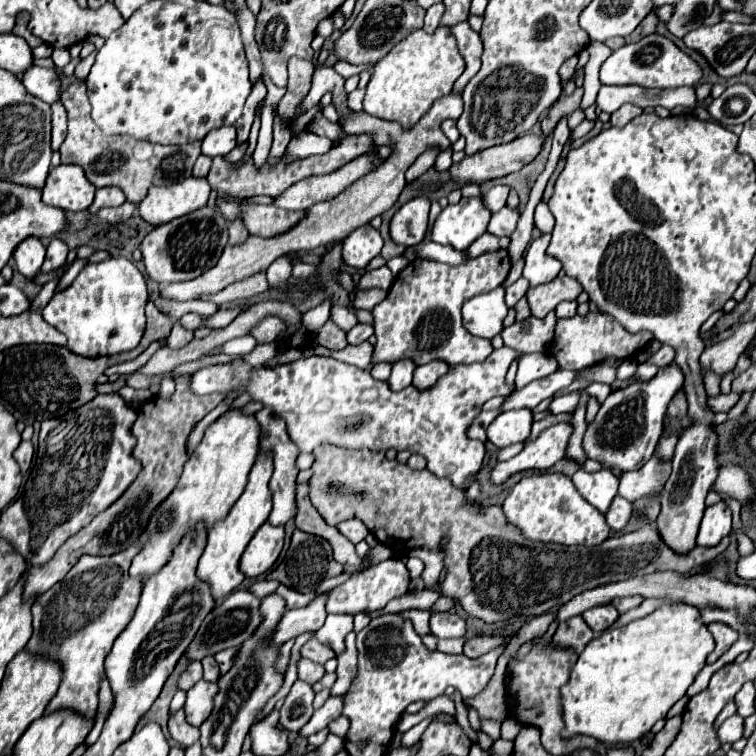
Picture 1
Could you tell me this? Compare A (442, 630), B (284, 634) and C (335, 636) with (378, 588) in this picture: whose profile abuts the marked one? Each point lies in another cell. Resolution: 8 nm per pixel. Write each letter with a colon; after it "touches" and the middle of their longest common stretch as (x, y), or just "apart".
A: apart
B: touches (324, 605)
C: touches (341, 613)

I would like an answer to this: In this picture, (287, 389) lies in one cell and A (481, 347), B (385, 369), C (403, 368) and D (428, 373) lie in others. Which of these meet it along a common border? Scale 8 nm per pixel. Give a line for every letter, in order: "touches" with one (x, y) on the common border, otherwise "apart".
A: touches (473, 362)
B: touches (374, 377)
C: touches (396, 391)
D: touches (433, 386)

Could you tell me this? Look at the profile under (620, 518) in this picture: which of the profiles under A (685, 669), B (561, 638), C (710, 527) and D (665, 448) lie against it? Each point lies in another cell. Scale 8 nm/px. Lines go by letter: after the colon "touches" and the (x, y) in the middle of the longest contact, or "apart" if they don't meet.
A: apart
B: apart
C: apart
D: apart

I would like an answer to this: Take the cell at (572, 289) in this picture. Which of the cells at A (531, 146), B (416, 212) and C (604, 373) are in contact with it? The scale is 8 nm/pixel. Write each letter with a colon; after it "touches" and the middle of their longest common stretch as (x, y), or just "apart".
A: apart
B: apart
C: apart

